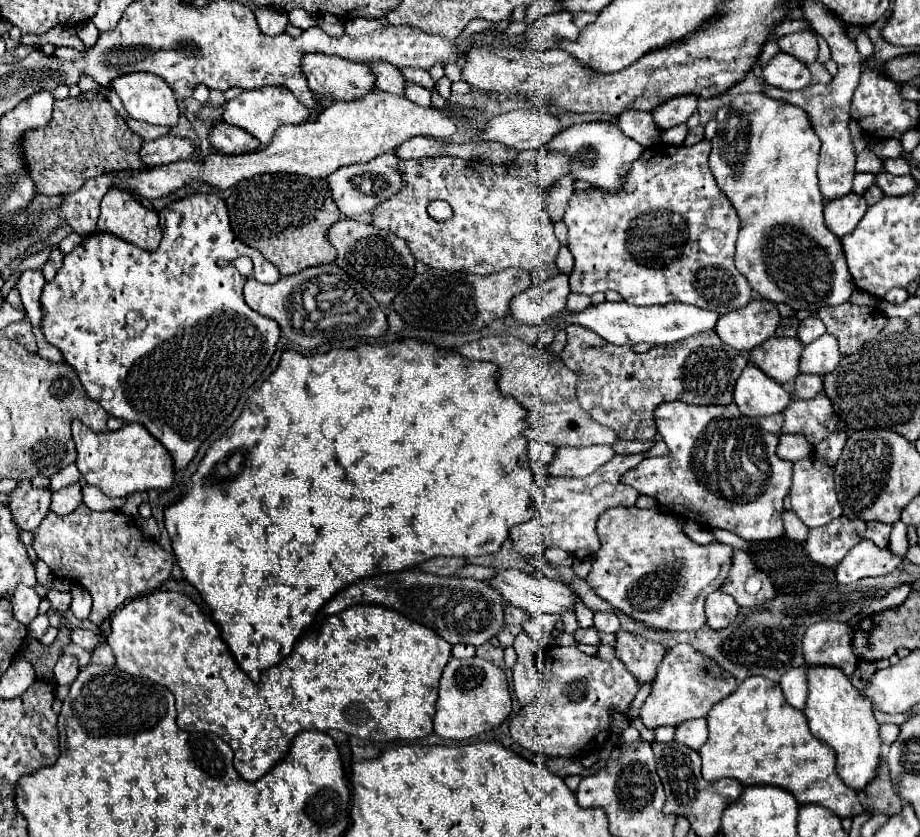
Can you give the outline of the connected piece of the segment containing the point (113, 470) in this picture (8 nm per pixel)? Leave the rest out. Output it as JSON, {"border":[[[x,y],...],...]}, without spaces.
{"border":[[[72,423],[78,459],[76,465],[88,485],[98,487],[108,497],[126,497],[136,491],[168,489],[174,483],[174,461],[166,447],[142,425],[126,423],[118,431],[94,433],[84,423]]]}

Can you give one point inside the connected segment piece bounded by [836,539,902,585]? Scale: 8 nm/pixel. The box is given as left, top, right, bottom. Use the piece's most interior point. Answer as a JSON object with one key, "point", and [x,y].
{"point":[865,560]}

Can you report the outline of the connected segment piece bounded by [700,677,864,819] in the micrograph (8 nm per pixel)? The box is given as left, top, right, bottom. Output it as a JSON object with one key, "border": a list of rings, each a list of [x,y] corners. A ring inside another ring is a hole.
{"border":[[[748,677],[728,699],[722,699],[708,713],[708,739],[700,747],[702,757],[702,777],[706,781],[720,781],[724,777],[738,779],[744,787],[752,785],[776,785],[790,791],[800,805],[822,805],[830,809],[836,817],[856,817],[864,813],[864,807],[854,789],[846,787],[836,773],[836,755],[830,745],[816,739],[810,729],[806,715],[794,709],[786,699],[778,683],[760,677]]]}

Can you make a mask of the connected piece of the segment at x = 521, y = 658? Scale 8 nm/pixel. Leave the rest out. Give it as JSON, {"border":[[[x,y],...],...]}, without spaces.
{"border":[[[522,631],[514,641],[514,649],[518,653],[518,663],[512,669],[514,671],[514,693],[516,693],[518,703],[524,707],[532,699],[536,699],[538,685],[540,685],[540,675],[536,669],[534,641]]]}

